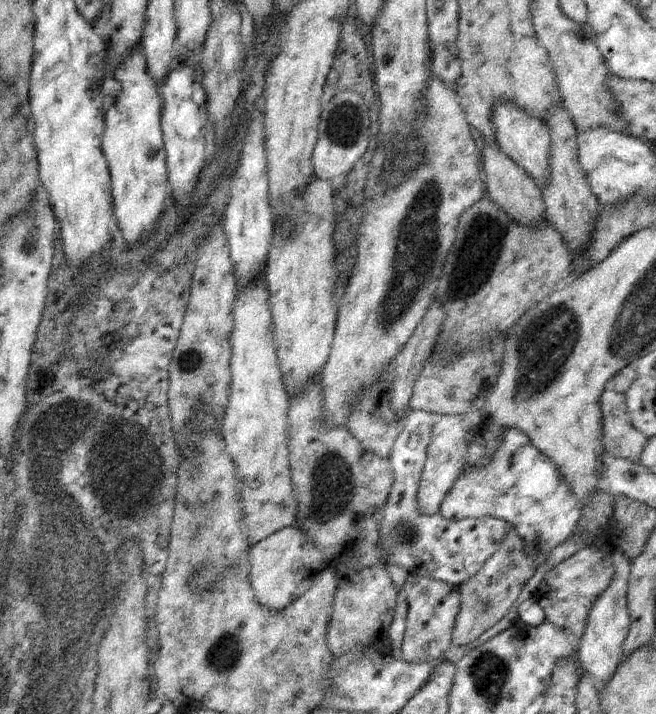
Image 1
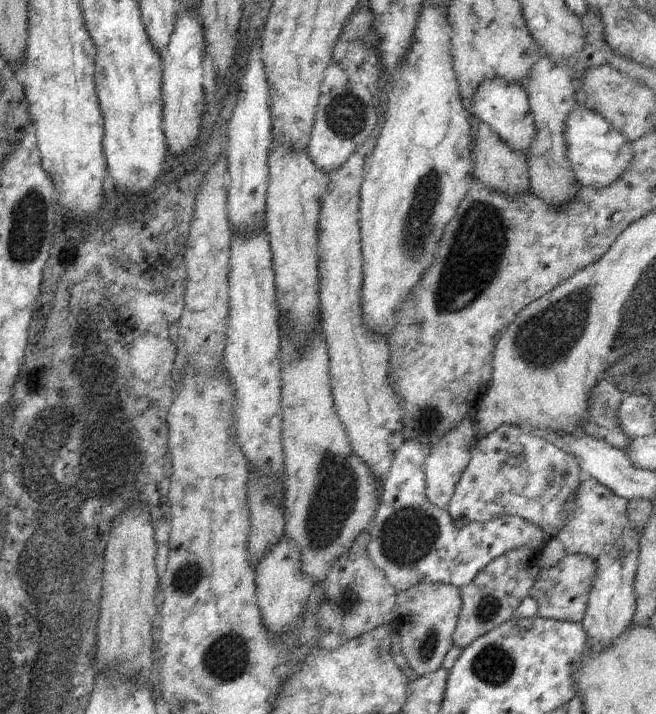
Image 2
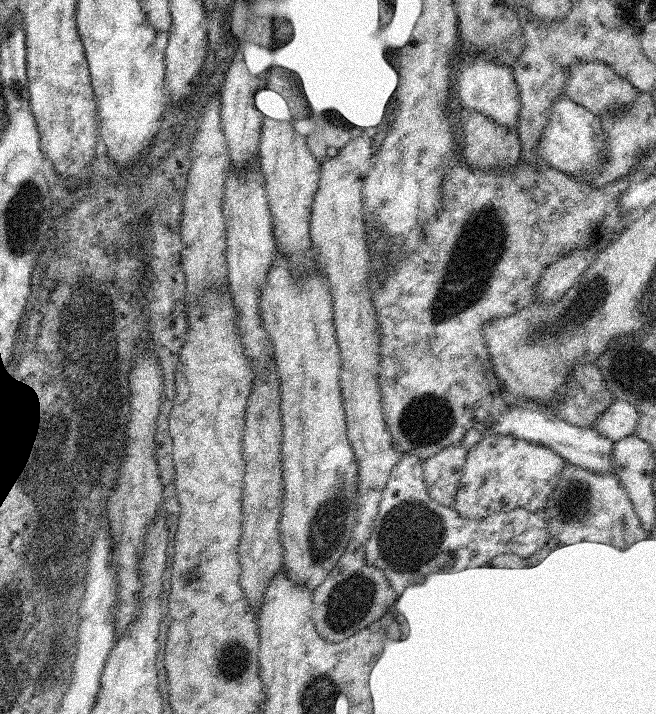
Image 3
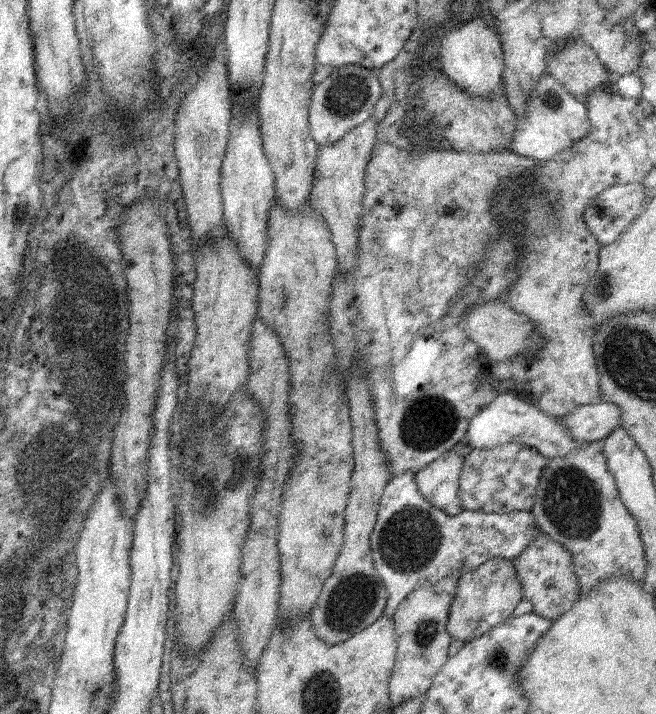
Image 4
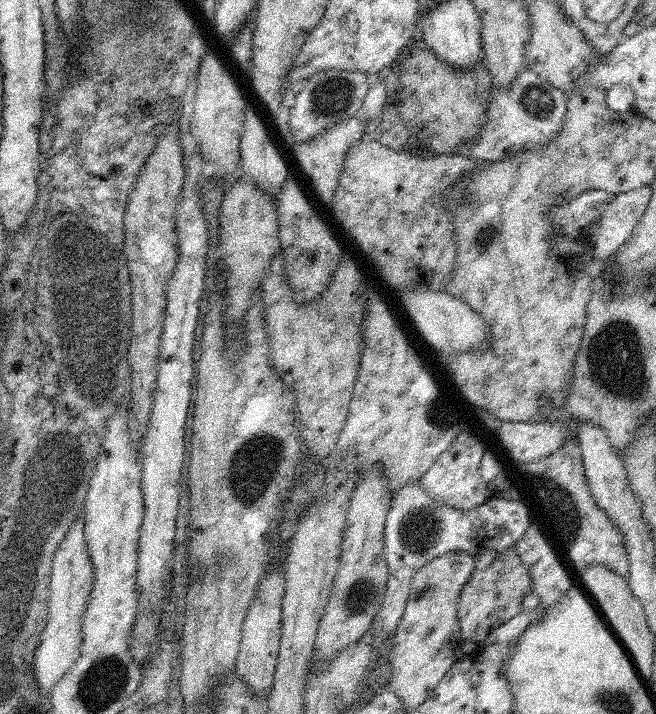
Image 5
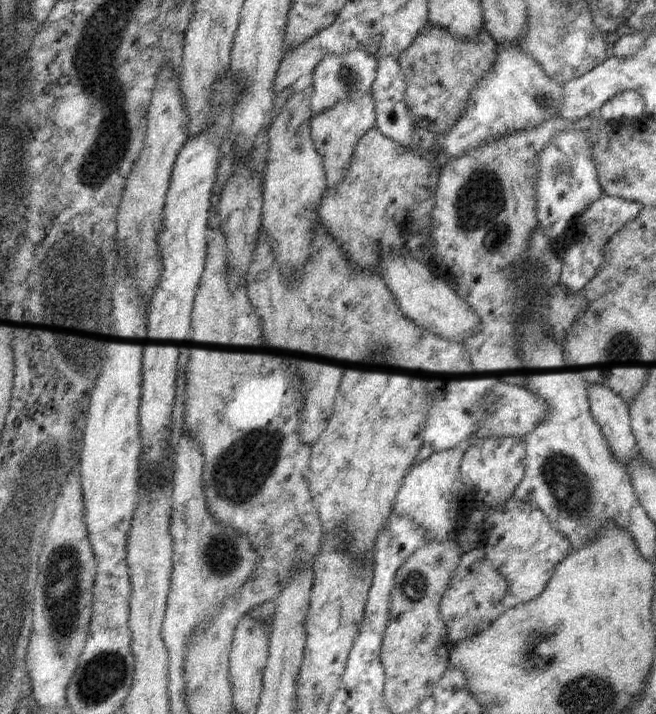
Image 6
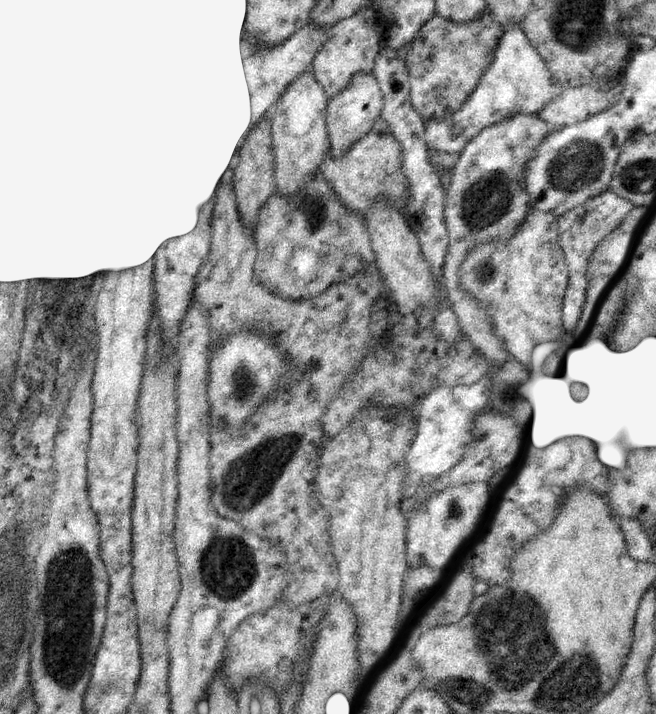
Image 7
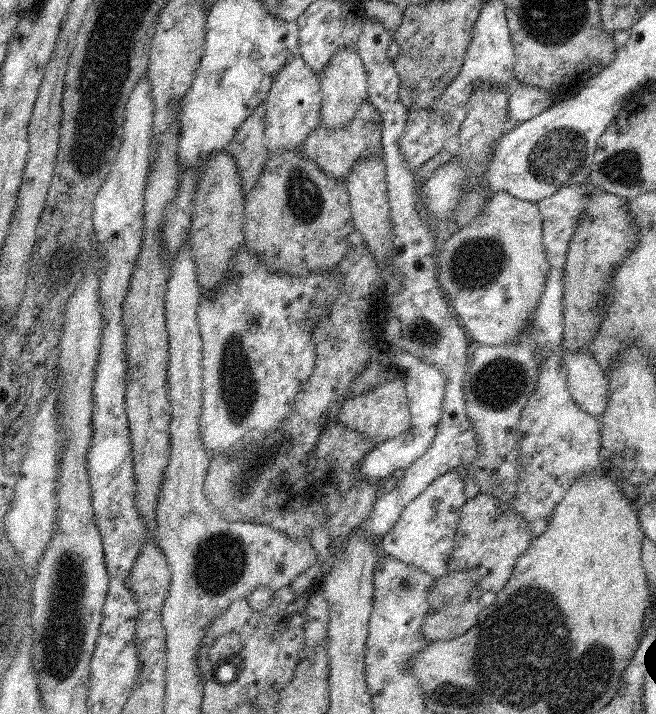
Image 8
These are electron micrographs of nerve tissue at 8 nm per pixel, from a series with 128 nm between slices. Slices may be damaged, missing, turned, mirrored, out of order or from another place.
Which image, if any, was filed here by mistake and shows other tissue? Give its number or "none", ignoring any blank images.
none

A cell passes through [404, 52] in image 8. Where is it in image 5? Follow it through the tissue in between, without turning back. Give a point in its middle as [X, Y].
[447, 107]

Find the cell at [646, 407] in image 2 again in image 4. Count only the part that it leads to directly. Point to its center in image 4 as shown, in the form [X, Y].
[592, 423]

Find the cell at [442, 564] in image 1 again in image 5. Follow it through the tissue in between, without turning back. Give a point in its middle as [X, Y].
[419, 531]

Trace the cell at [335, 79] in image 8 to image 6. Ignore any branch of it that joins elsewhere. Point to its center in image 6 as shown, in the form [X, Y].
[337, 132]

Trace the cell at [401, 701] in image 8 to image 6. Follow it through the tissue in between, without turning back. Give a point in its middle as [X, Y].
[416, 651]

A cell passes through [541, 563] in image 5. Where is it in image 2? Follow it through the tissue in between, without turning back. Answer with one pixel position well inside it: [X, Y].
[562, 591]

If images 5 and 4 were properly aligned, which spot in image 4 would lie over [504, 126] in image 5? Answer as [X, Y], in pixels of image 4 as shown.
[515, 119]

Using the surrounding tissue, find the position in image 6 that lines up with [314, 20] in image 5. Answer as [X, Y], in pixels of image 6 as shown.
[330, 12]

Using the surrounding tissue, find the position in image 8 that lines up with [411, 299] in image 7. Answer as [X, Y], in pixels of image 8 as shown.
[402, 294]

